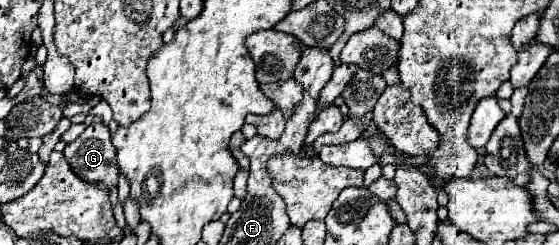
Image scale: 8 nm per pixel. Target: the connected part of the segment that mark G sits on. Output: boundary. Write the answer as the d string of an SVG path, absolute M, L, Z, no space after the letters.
M91 124L63 150L75 174L87 182L111 188L117 184L117 150L111 142L109 126Z

